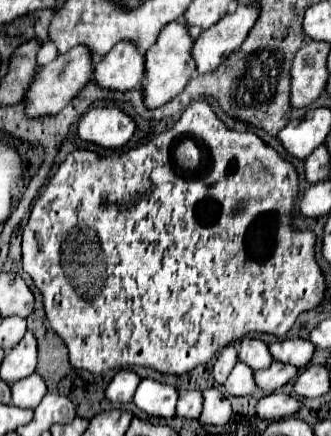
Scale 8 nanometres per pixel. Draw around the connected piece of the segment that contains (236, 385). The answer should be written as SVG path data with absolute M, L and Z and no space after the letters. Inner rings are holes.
M239 361L223 385L231 395L251 395L253 391L257 391L253 373L255 371L249 371L249 367L245 367L245 363Z

